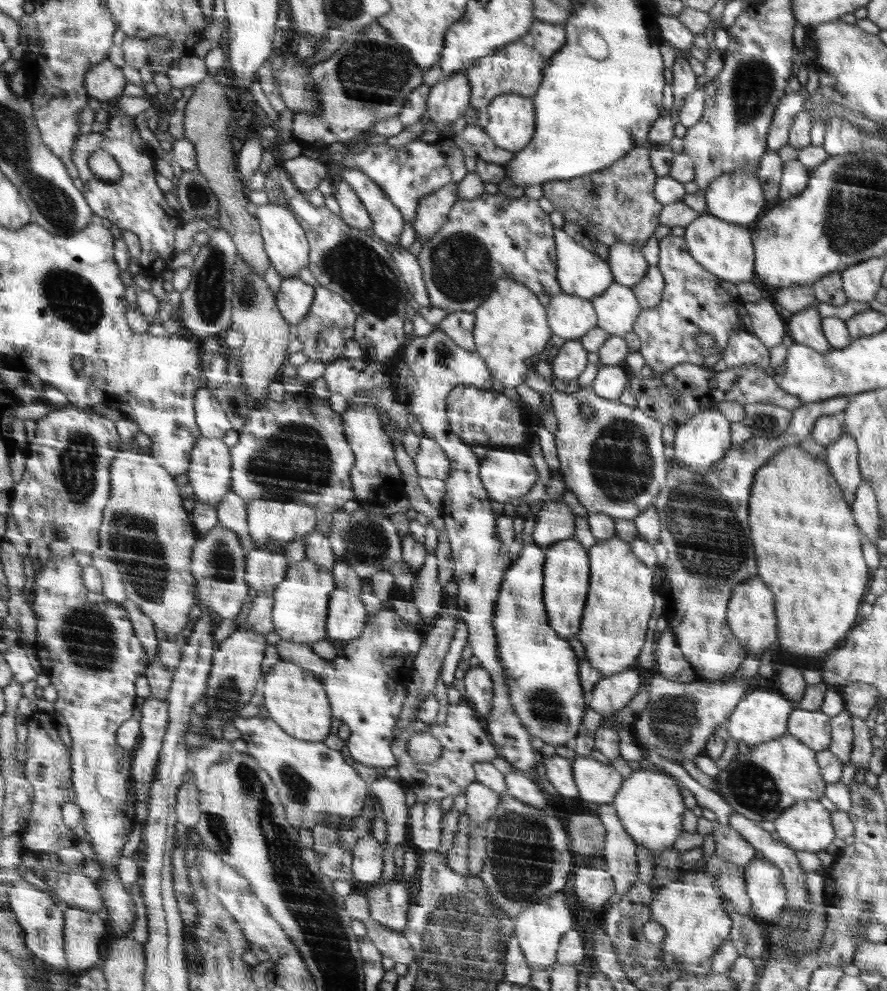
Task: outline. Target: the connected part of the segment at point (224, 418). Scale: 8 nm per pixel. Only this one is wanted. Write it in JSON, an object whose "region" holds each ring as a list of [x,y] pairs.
{"region":[[[207,385],[199,390],[196,410],[199,427],[204,437],[224,438],[233,429],[224,405]]]}

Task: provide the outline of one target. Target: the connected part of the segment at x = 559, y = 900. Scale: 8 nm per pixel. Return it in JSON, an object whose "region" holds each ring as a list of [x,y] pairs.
{"region":[[[561,891],[554,892],[538,904],[531,904],[522,914],[516,916],[514,924],[515,935],[520,944],[520,950],[528,962],[528,968],[532,972],[538,972],[538,970],[547,970],[555,965],[558,959],[559,944],[563,936],[575,927],[576,921],[572,910],[566,904],[566,896]]]}

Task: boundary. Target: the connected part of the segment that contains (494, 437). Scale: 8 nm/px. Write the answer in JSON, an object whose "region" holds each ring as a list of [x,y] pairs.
{"region":[[[458,385],[447,398],[447,417],[451,428],[469,445],[493,447],[518,447],[528,449],[532,433],[526,425],[522,407],[503,393],[481,389],[474,385]]]}

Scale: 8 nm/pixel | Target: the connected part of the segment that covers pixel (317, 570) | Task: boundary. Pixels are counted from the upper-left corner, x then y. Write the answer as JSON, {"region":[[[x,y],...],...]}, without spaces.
{"region":[[[302,560],[290,564],[284,581],[274,590],[272,623],[274,632],[281,639],[298,644],[312,644],[327,636],[327,616],[330,614],[328,600],[334,594],[334,580],[330,570],[322,570],[314,561]]]}

